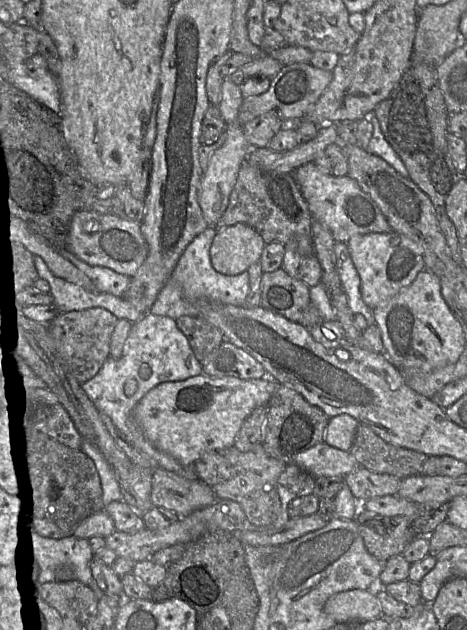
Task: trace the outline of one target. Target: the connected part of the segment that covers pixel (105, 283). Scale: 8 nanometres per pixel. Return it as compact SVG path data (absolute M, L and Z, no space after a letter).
M67 249L56 250L63 258L84 272L93 281L99 292L110 293L118 297L124 296L132 277L119 274L106 267L91 266Z

